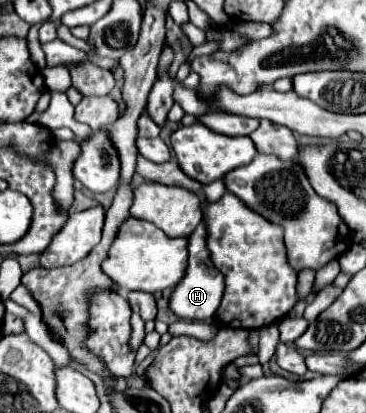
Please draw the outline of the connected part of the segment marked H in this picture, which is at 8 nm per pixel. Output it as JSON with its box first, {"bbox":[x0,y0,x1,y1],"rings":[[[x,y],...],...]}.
{"bbox":[169,221,225,321],"rings":[[[203,221],[189,237],[187,273],[181,279],[181,283],[173,289],[169,307],[181,319],[199,319],[199,321],[211,319],[215,315],[215,311],[219,309],[219,305],[221,305],[223,291],[225,291],[225,277],[219,273],[219,269],[211,261],[211,253],[209,253],[207,245],[205,245],[205,221]]]}

